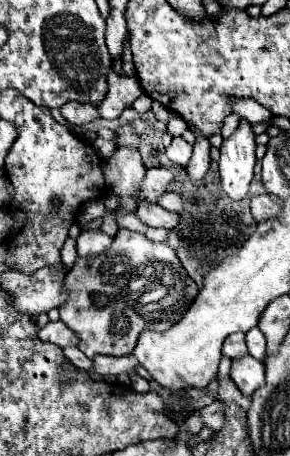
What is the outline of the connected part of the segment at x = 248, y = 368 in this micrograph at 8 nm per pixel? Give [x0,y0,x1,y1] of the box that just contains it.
[230,355,264,397]

